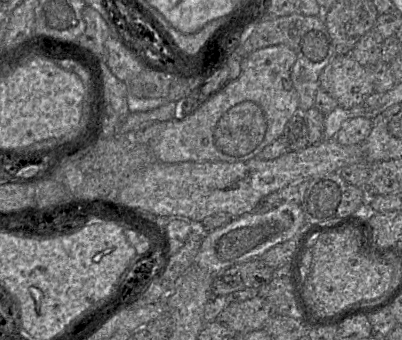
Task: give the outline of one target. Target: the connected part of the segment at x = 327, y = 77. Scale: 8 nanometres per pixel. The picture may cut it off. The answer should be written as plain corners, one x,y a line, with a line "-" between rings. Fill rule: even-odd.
335,55
320,74
320,88
346,109
361,106
374,92
372,67
358,63
351,55

